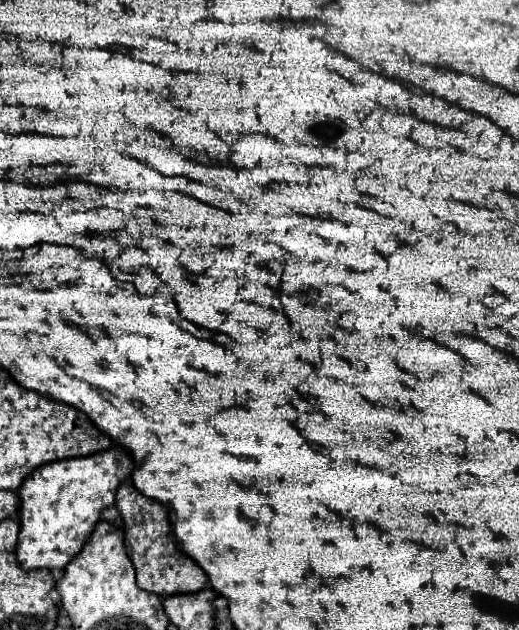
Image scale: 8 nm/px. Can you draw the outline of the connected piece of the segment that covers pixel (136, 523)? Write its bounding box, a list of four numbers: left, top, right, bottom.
[115,479,209,597]

